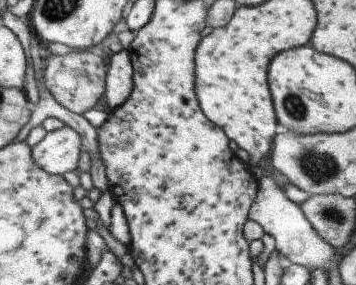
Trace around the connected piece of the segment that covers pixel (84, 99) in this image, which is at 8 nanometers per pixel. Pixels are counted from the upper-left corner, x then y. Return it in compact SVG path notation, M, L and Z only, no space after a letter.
M93 49L68 52L64 55L53 54L46 61L46 69L43 73L44 85L58 105L82 116L84 111L94 109L101 104L105 90L106 69L100 54Z

